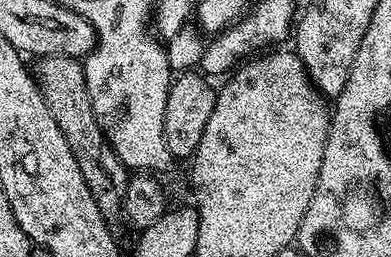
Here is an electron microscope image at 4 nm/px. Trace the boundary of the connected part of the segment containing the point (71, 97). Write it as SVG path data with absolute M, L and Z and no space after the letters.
M46 56L38 64L41 65L35 68L35 72L39 77L43 98L51 110L51 118L59 122L59 130L63 130L63 138L67 138L71 154L75 154L75 162L79 162L79 170L95 198L95 206L99 206L99 210L106 218L117 215L120 217L131 172L123 166L123 162L115 154L115 150L109 144L108 135L103 131L102 121L91 106L91 98L87 94L84 63L62 56Z

